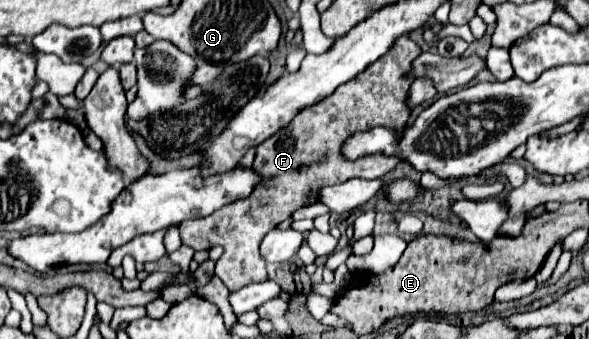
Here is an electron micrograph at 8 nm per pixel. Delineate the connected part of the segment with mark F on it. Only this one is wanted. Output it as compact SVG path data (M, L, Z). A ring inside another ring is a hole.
M410 36L398 38L398 42L394 42L394 46L390 48L390 54L384 54L382 58L378 58L378 62L372 62L364 70L364 74L358 74L358 78L338 86L338 90L334 90L334 94L326 96L322 102L300 110L294 116L294 120L290 122L290 126L286 126L278 134L270 136L266 142L262 142L256 148L256 158L254 158L252 168L258 170L258 174L264 178L264 182L260 186L256 186L254 192L248 198L238 200L234 204L228 204L228 206L220 208L218 212L210 214L208 218L182 222L180 224L182 244L186 244L194 250L208 250L210 246L216 246L216 244L224 246L224 254L220 256L220 260L216 264L216 276L226 284L228 290L240 290L246 284L266 280L268 278L266 276L266 262L260 258L258 246L260 246L262 238L268 234L268 230L272 230L282 220L290 218L294 210L316 202L318 190L324 184L326 186L340 184L340 182L346 182L350 178L366 178L366 180L380 178L398 164L398 162L394 162L394 158L386 158L386 156L366 156L366 158L360 158L356 162L348 162L340 156L340 144L348 136L352 136L354 132L370 130L372 126L386 126L386 128L396 128L396 130L402 130L406 126L406 120L410 116L410 108L408 108L406 100L408 100L410 84L414 82L414 78L410 78L408 72L410 72L414 58L418 58L420 52L422 52L420 46L414 40L410 40Z

